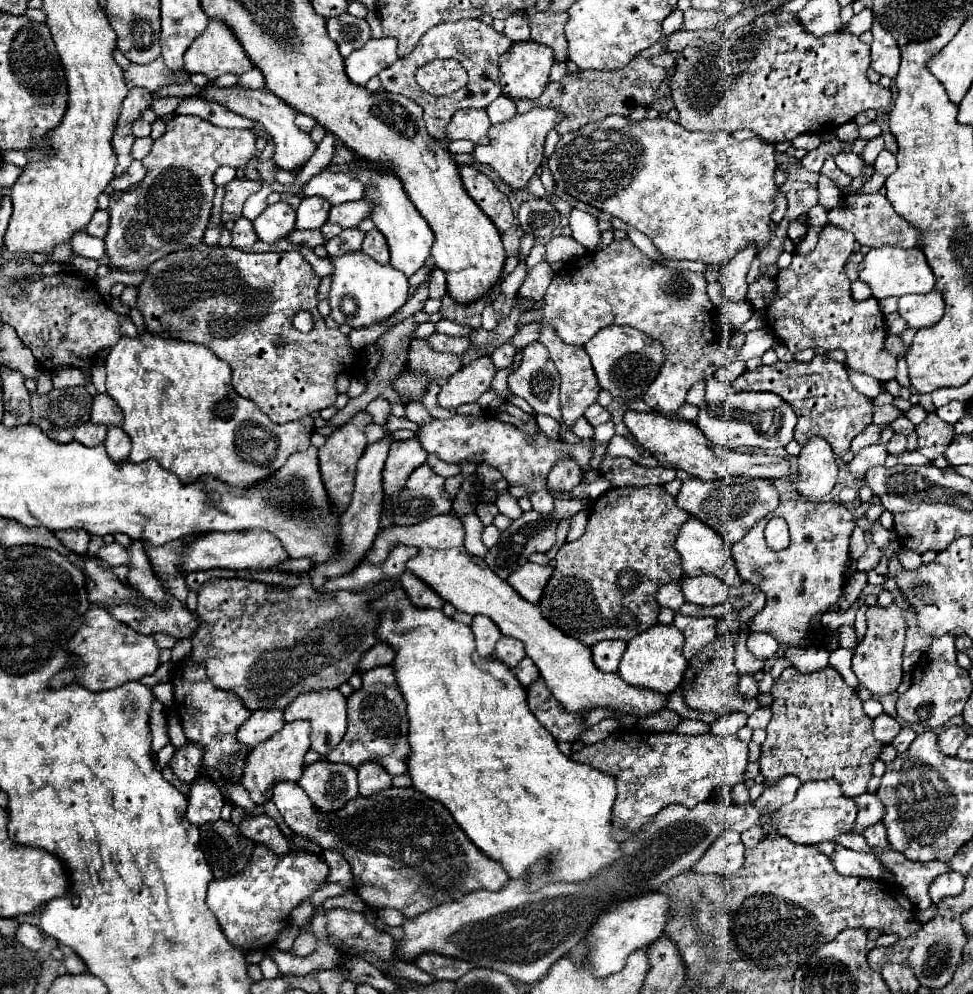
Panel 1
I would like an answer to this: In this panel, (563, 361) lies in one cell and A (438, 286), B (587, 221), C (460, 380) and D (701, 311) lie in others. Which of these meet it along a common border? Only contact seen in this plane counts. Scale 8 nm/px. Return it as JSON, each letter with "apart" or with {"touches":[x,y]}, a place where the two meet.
{"A":"apart","B":"apart","C":"apart","D":{"touches":[558,336]}}

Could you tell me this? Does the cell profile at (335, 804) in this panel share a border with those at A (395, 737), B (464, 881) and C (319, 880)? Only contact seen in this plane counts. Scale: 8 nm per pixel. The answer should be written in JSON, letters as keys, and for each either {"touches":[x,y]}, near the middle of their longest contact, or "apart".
{"A":{"touches":[340,763]},"B":{"touches":[315,808]},"C":"apart"}

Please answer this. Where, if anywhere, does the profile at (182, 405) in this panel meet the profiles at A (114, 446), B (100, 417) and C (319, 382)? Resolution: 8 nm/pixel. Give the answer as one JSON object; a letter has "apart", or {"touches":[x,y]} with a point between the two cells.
{"A":{"touches":[130,441]},"B":{"touches":[118,406]},"C":{"touches":[231,376]}}

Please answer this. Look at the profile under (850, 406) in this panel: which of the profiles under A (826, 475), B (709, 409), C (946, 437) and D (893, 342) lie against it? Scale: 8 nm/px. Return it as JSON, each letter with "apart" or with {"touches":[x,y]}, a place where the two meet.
{"A":{"touches":[824,440]},"B":{"touches":[782,400]},"C":"apart","D":"apart"}

